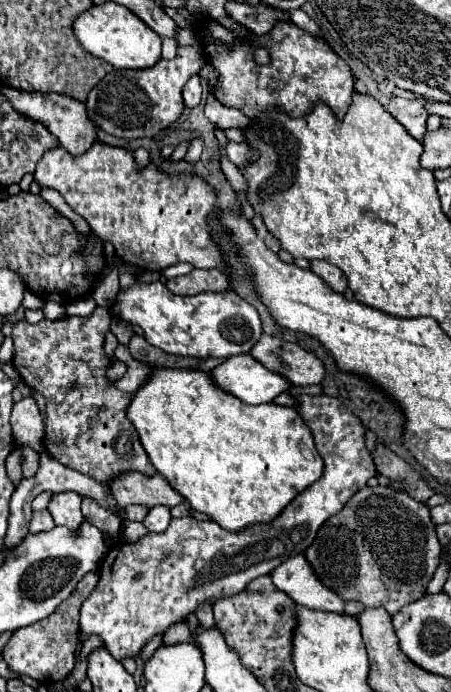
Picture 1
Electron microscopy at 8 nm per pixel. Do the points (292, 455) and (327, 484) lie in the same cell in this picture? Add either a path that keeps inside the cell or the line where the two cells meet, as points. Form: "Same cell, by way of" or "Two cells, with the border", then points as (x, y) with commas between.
Two cells, with the border (252, 525), (275, 521), (276, 517), (304, 489), (313, 485), (322, 476), (324, 462), (316, 449), (314, 436), (293, 407)

